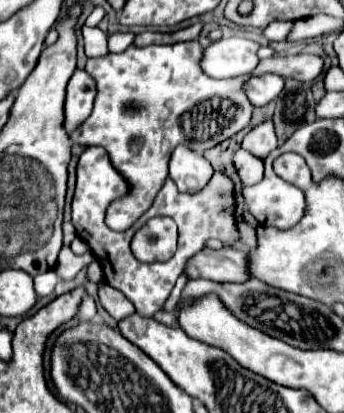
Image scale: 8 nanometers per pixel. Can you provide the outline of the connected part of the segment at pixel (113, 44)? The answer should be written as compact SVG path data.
M114 33L108 39L108 49L112 53L122 53L128 45L132 45L132 39L134 39L132 33Z

